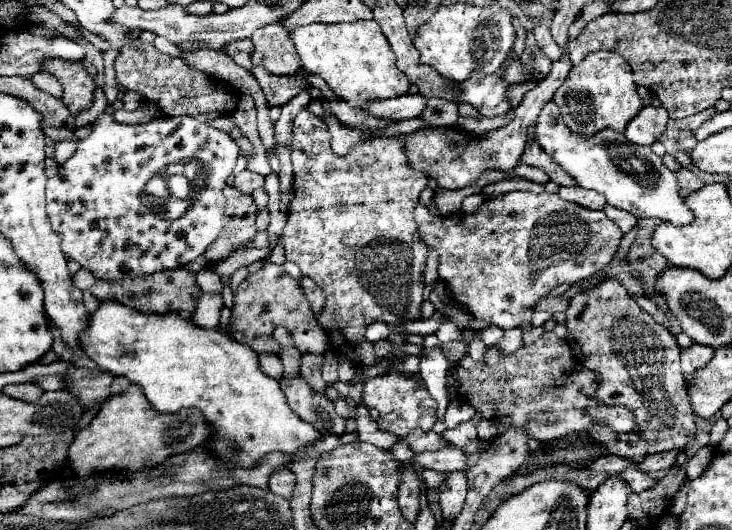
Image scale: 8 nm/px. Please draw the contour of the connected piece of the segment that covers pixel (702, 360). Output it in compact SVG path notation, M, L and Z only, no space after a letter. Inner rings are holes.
M692 342L688 348L680 348L680 360L682 360L682 372L690 380L694 370L700 366L706 366L714 354L714 348L708 348L706 344Z

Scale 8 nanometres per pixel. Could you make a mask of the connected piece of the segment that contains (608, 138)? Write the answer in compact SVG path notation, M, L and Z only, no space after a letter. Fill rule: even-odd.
M550 100L536 122L536 142L544 148L544 152L556 160L582 188L596 190L606 196L606 202L628 210L634 216L660 218L664 222L672 222L674 226L684 226L692 222L692 212L684 206L684 198L678 194L678 184L674 172L670 172L660 156L652 154L648 146L630 144L622 132L612 128L604 128L604 138L592 136L576 136L562 120L558 106Z

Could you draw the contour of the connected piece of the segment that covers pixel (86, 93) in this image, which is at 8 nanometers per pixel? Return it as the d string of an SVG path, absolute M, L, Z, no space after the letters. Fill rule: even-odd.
M54 58L48 62L44 72L54 74L60 80L60 84L64 86L62 100L70 108L72 114L78 114L80 110L90 106L94 82L92 82L90 74L80 64L74 64L74 62L70 64L66 60Z

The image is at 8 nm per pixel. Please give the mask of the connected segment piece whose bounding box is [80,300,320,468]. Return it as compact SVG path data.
M100 302L96 312L88 316L88 332L80 336L84 340L84 352L102 368L114 376L126 376L132 384L142 386L146 398L158 412L178 412L182 408L198 408L206 422L214 428L214 436L210 440L210 448L218 454L228 454L230 448L240 448L238 464L250 468L258 464L264 454L280 450L294 456L298 448L316 440L320 432L300 420L290 406L286 404L284 392L280 392L278 380L266 376L258 366L258 354L252 352L246 344L236 344L232 336L220 332L218 328L204 328L194 324L188 316L180 316L180 312L140 312L136 308L128 308L116 302Z

